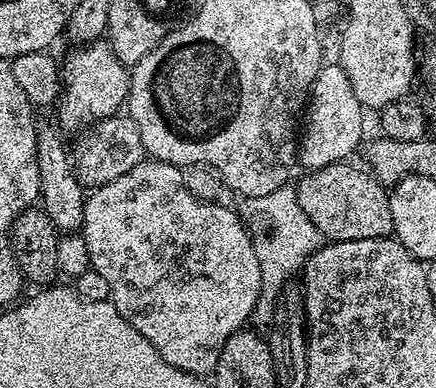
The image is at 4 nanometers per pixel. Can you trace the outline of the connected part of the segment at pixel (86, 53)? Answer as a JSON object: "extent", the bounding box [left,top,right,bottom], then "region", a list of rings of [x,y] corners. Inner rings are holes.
{"extent":[55,41,130,132],"region":[[[108,41],[91,42],[78,50],[81,51],[63,62],[63,93],[55,106],[56,121],[65,132],[81,132],[102,118],[114,117],[120,111],[117,109],[126,105],[129,96],[130,67],[125,66],[119,56],[115,56]]]}

